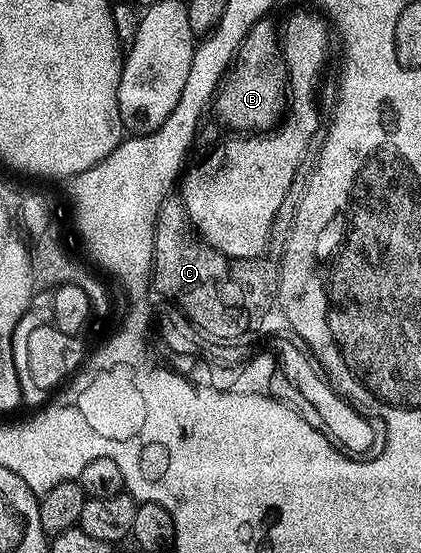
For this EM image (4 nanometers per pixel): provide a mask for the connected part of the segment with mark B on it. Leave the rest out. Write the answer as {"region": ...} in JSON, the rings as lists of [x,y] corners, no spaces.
{"region":[[[267,16],[254,23],[246,39],[242,39],[235,59],[217,88],[214,117],[225,130],[237,129],[240,135],[260,135],[275,130],[289,108],[290,86],[282,33],[272,20]]]}

